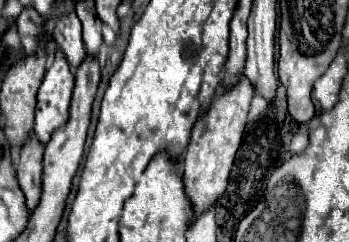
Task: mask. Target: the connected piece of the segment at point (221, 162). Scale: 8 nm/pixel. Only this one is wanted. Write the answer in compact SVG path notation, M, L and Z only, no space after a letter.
M241 76L237 88L229 88L227 92L223 90L215 94L209 110L193 126L191 142L183 156L183 184L193 204L191 222L195 222L207 208L211 208L227 188L229 172L243 138L243 128L247 122L247 110L251 100L253 100L253 86L245 76Z

